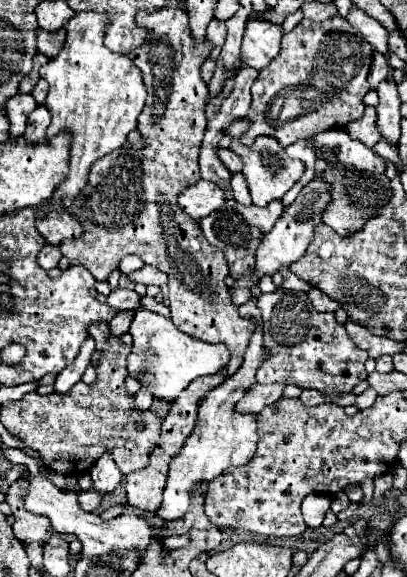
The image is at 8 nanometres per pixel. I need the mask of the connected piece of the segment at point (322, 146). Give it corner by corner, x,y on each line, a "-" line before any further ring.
328,130
314,136
316,158
328,162
330,166
344,166
352,170
366,170
380,174
384,172
384,160
376,156
360,140
352,140
346,130

